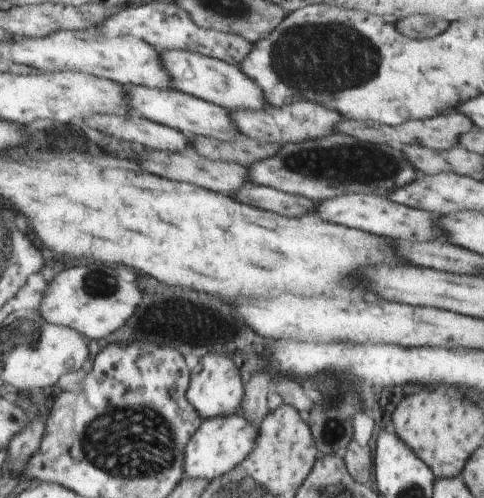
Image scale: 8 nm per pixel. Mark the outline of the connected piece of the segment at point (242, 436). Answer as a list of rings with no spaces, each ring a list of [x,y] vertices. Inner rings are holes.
[[[242,411],[225,417],[202,420],[200,428],[193,434],[185,448],[185,474],[188,478],[205,478],[212,481],[237,467],[253,452],[260,437],[260,426],[254,425]]]

